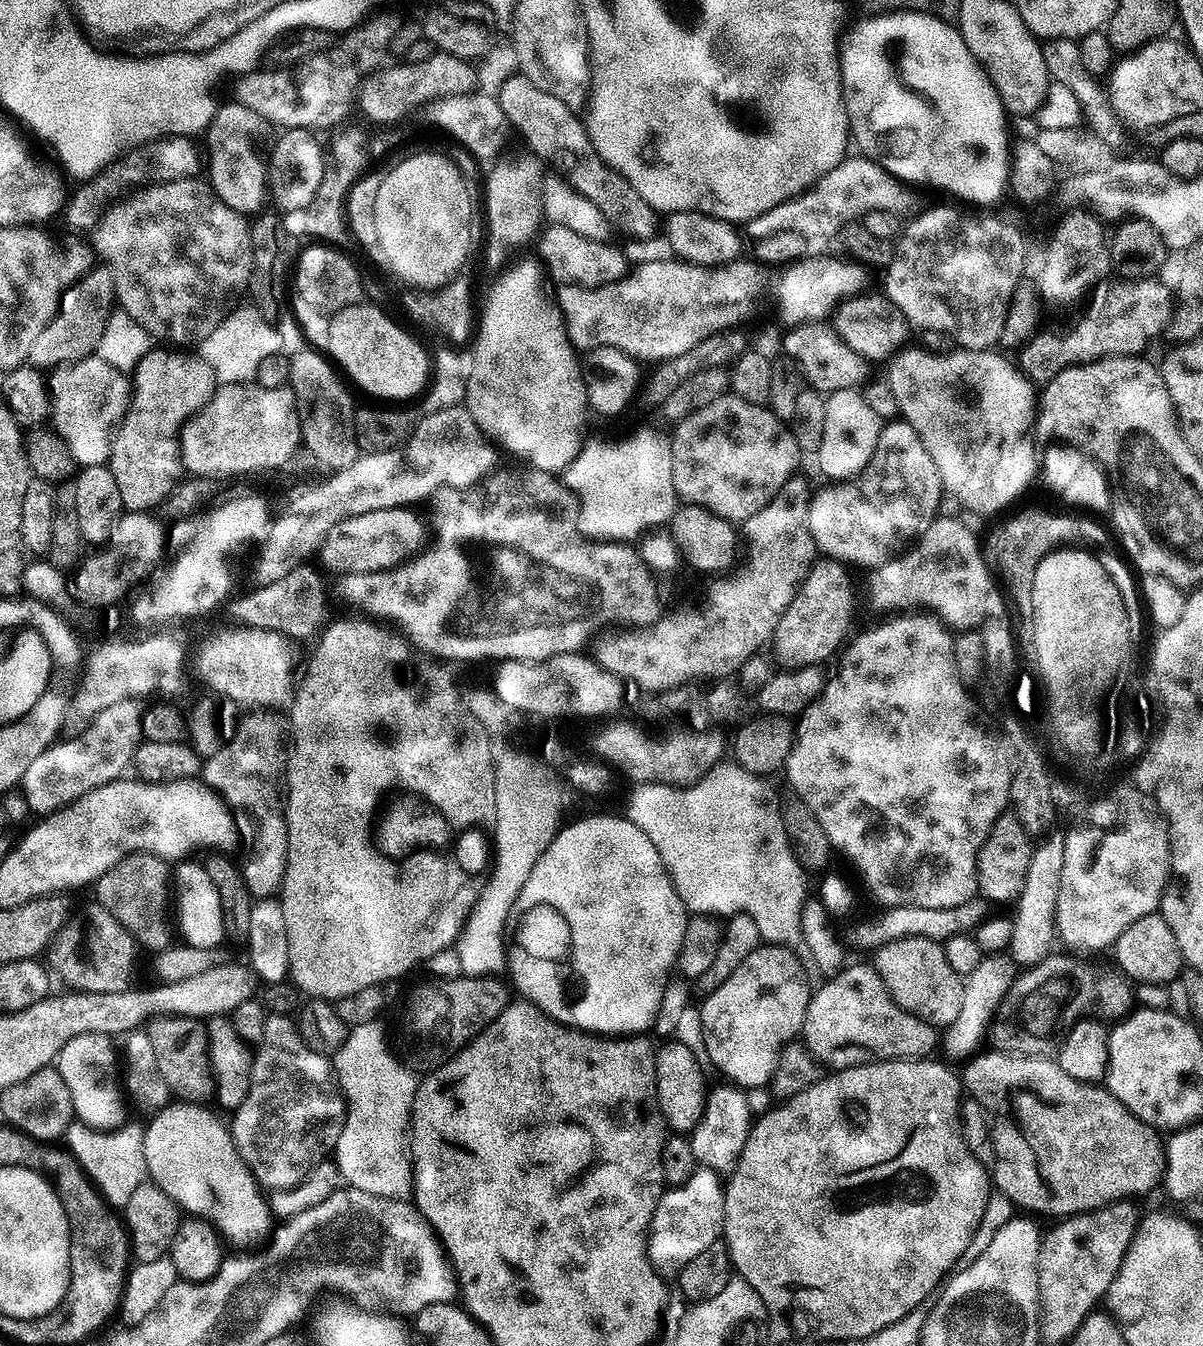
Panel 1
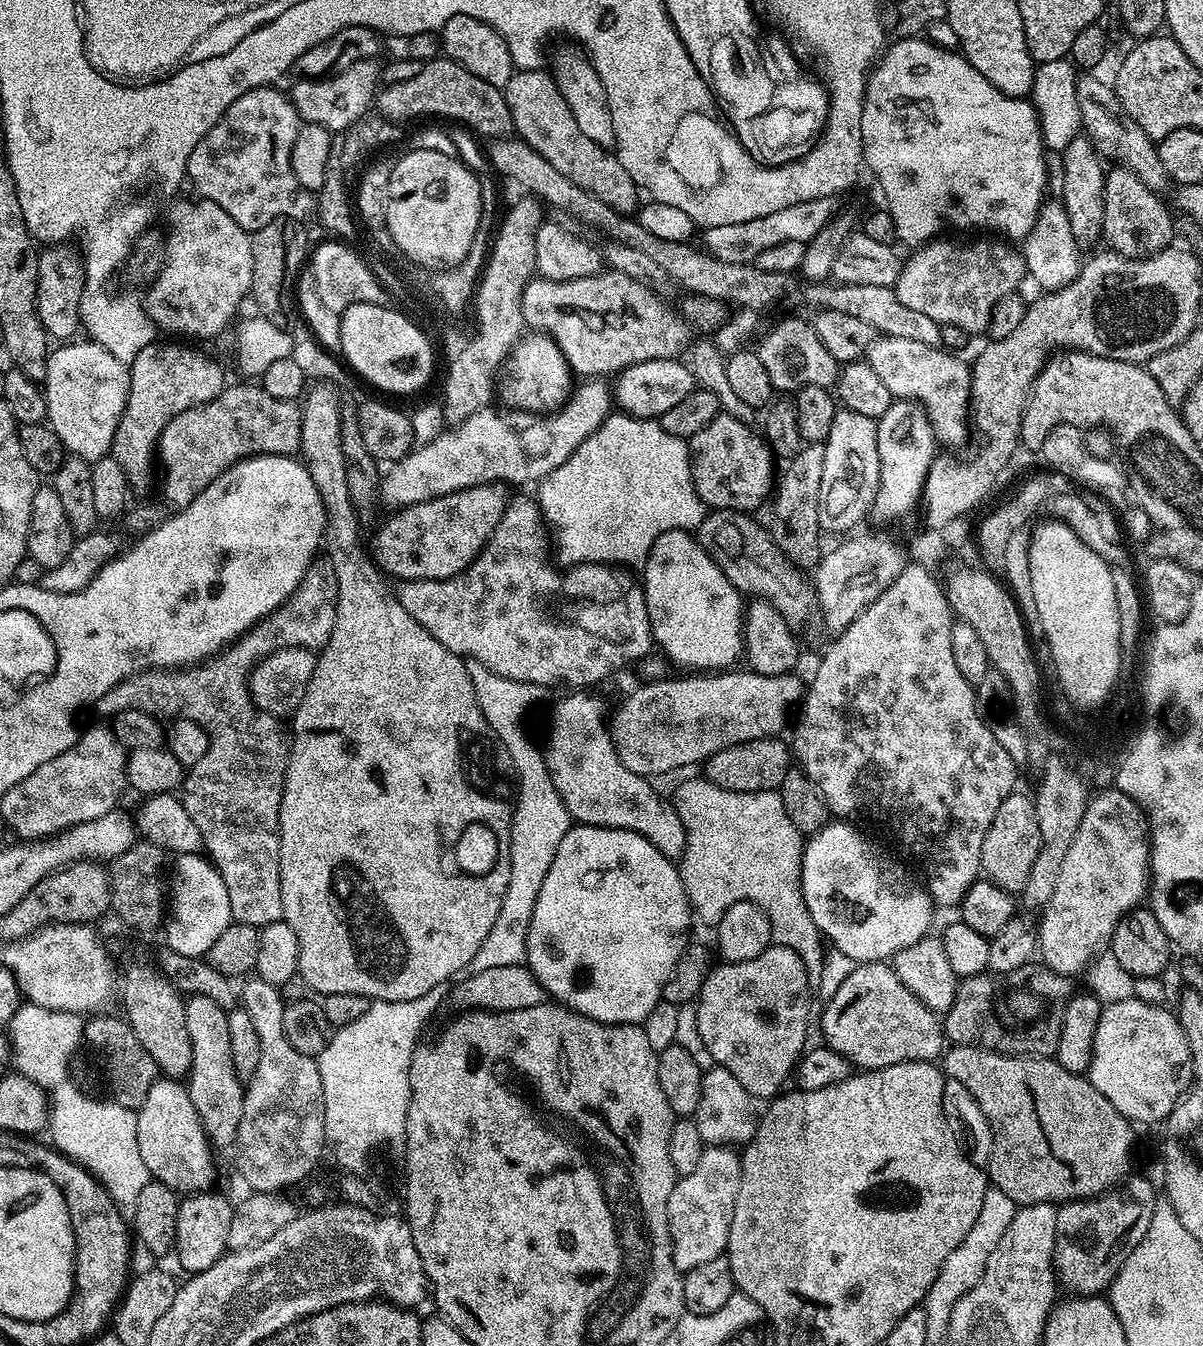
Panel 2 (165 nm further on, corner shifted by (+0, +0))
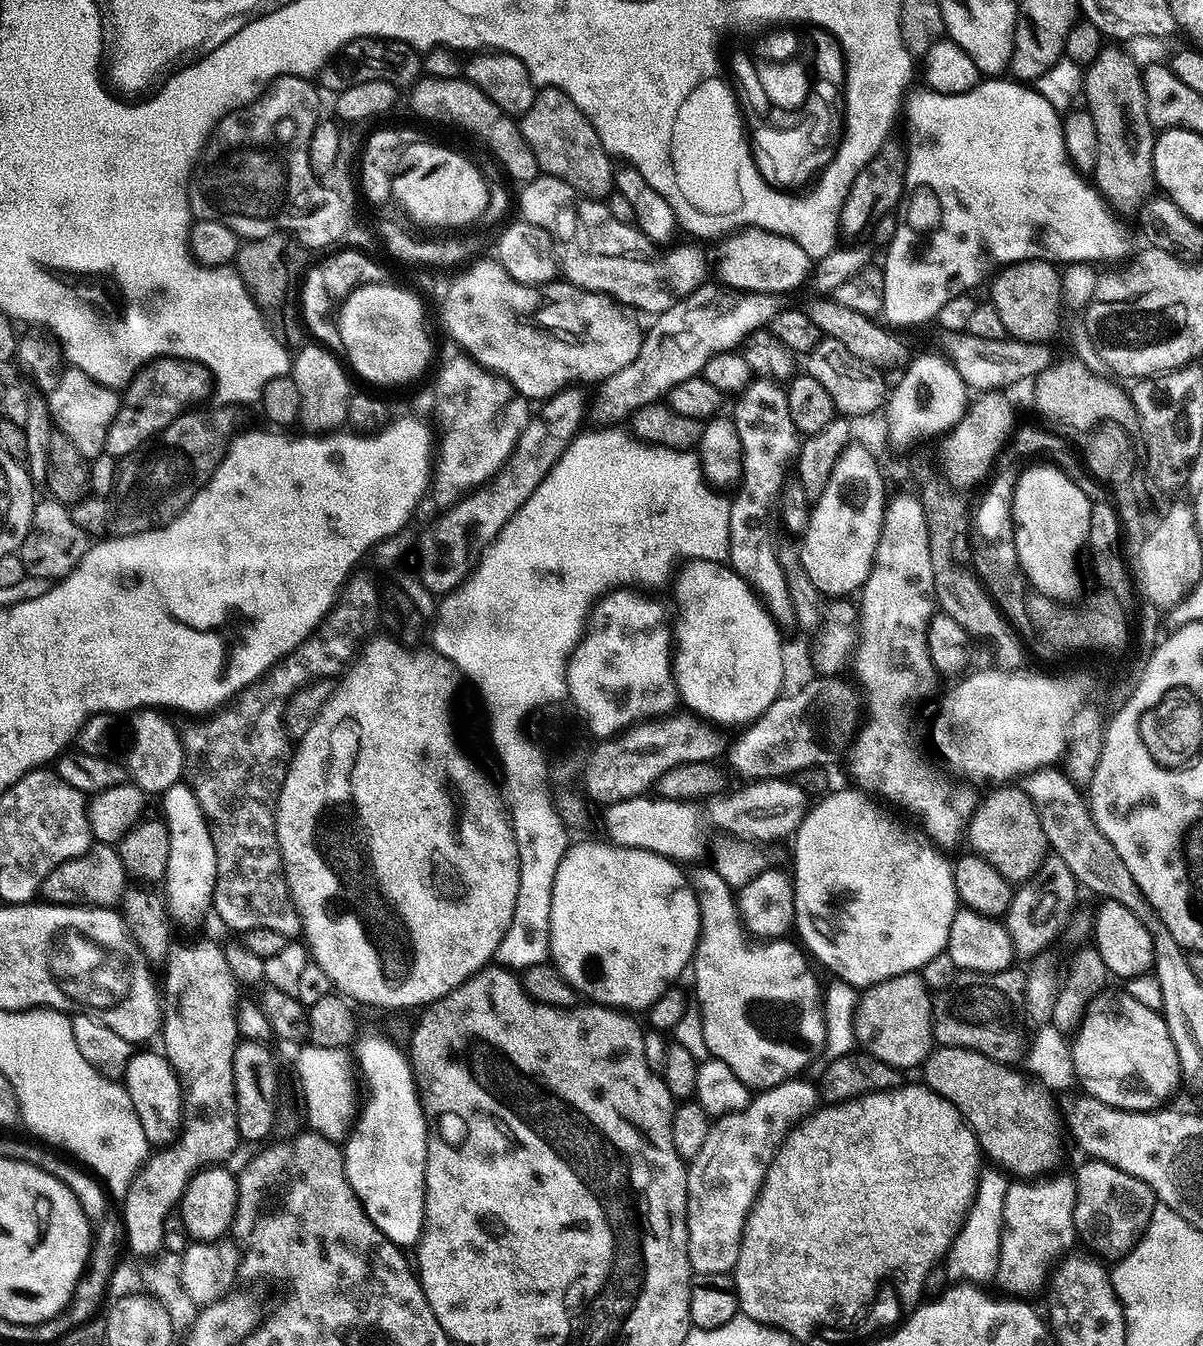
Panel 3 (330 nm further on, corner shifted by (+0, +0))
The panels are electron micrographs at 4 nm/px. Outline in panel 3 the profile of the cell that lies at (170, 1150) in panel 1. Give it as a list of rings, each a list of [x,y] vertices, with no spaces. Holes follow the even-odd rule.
[[[137,1051],[133,1054],[124,1067],[122,1083],[128,1089],[130,1102],[138,1114],[138,1122],[142,1122],[149,1145],[167,1146],[177,1139],[182,1127],[182,1093],[176,1072],[167,1059],[156,1052]]]

